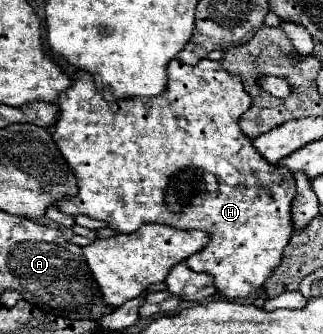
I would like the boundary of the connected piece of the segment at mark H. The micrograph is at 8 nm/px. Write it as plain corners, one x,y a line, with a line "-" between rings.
173,59
167,65
167,87
159,97
139,97
139,99
125,99
125,101
109,103
97,93
89,75
83,75
83,77
75,75
73,85
67,91
63,91
63,95
59,95
57,105
59,105
59,115
57,115
51,137
53,137
55,145
59,147
59,153
63,155
65,163
69,165
73,175
77,177
77,195
63,197
63,199
55,201
55,207
61,213
87,215
91,219
99,219
99,221
107,223
107,227
123,234
133,233
141,225
147,225
147,223
163,223
163,225
171,225
171,227
177,227
177,229
187,229
187,231
191,231
191,229
205,231
211,237
209,245
203,251
199,251
197,255
191,255
185,261
187,267
191,267
193,271
211,275
213,283
217,287
217,293
227,297
227,299
243,299
243,297
249,297
251,293
255,293
259,287
263,287
263,283
273,273
273,269
279,267
283,249
287,247
287,243
291,239
293,227
291,227
291,215
289,213
291,213
291,201
295,197
295,179
289,171
283,171
283,169
267,163
263,157
259,157
255,147
251,145
251,139
241,133
237,121
249,109
251,97
245,93
239,77
227,75
227,71
223,71
219,61
201,59
197,65
185,65
179,59

